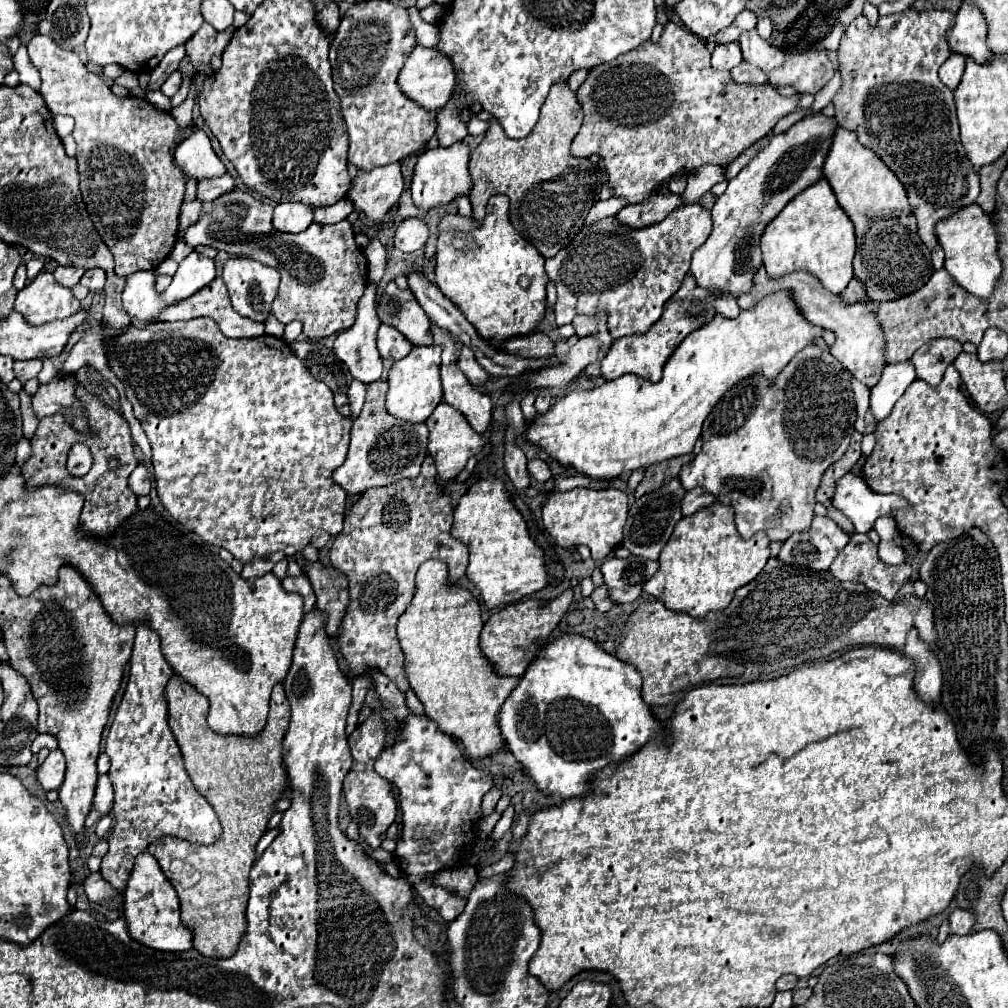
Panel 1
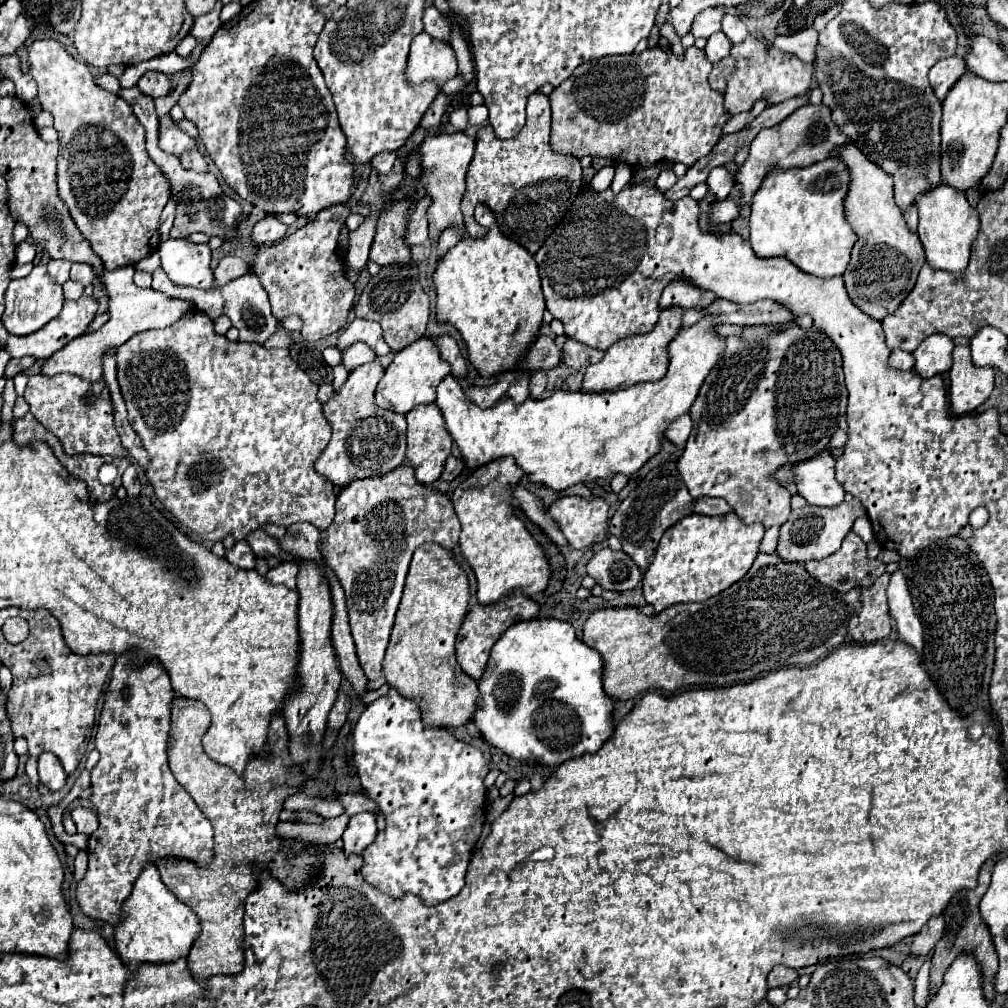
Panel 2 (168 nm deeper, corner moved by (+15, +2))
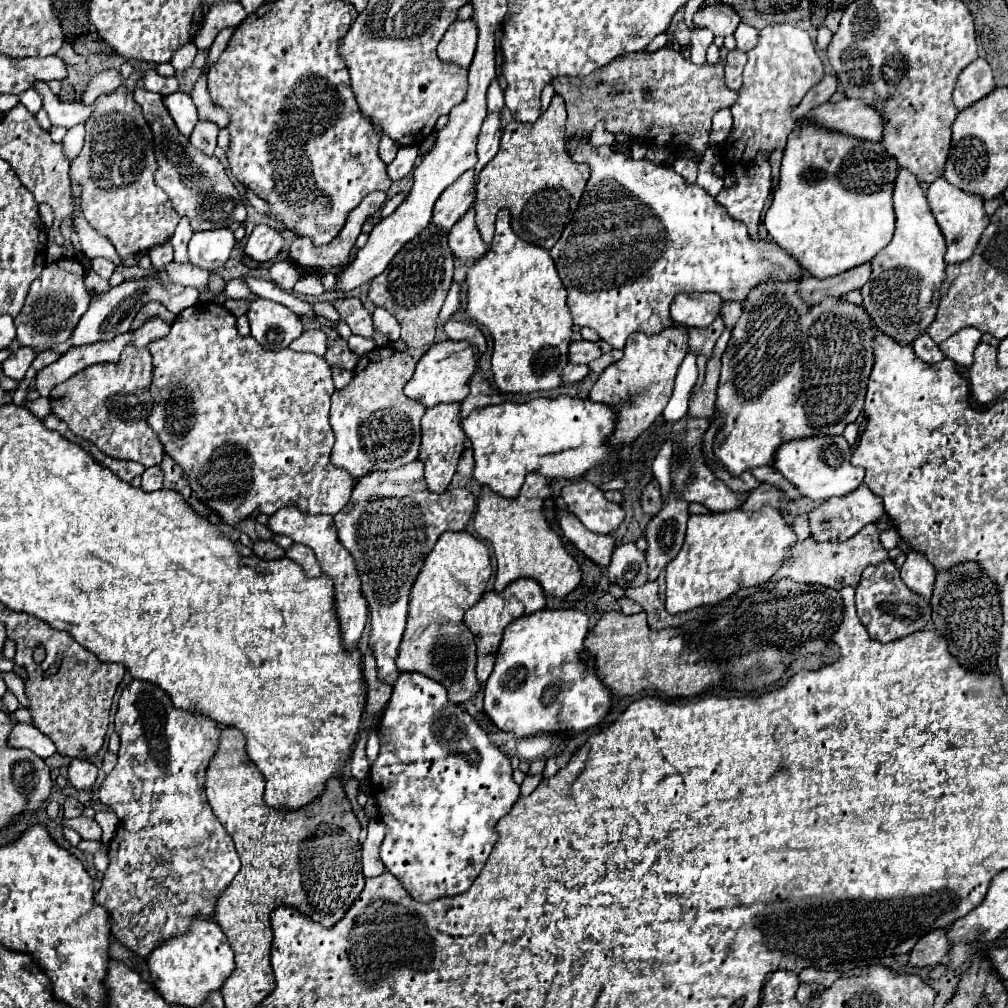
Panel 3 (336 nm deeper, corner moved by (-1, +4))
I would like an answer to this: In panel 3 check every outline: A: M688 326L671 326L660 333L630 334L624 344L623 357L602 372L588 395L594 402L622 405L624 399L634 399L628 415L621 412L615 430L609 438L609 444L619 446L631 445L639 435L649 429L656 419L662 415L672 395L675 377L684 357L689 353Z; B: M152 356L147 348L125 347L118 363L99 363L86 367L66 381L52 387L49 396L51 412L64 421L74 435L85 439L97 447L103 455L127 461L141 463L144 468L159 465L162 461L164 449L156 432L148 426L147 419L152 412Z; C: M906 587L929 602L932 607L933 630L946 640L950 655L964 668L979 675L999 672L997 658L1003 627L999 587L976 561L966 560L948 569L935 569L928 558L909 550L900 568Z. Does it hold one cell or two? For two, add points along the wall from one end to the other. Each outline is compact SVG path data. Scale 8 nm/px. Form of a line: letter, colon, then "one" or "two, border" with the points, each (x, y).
A: one
B: one
C: two, border (937, 570), (934, 575), (934, 584), (929, 602)

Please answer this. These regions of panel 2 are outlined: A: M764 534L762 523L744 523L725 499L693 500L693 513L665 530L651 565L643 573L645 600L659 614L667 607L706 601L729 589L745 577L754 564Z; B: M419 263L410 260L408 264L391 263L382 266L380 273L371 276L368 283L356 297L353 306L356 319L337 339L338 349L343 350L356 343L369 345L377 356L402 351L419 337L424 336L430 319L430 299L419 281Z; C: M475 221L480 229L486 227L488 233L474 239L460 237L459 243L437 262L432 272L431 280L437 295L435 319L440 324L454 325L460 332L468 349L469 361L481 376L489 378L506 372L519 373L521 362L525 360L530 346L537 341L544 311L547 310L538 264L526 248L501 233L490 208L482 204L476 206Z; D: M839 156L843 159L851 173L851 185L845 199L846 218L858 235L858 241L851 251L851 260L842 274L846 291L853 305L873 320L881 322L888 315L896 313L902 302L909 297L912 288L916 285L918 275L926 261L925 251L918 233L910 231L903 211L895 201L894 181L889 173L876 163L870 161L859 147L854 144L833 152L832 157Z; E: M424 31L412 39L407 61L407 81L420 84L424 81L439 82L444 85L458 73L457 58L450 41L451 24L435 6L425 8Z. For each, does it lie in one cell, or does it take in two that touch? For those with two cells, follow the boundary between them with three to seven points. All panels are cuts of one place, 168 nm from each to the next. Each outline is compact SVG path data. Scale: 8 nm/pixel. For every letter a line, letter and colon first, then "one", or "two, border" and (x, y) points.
A: two, border (693, 512), (709, 515), (724, 514), (728, 511), (732, 512)
B: two, border (356, 317), (375, 320), (381, 327), (384, 340), (391, 350)
C: one
D: one
E: two, border (424, 31), (436, 38), (448, 42)

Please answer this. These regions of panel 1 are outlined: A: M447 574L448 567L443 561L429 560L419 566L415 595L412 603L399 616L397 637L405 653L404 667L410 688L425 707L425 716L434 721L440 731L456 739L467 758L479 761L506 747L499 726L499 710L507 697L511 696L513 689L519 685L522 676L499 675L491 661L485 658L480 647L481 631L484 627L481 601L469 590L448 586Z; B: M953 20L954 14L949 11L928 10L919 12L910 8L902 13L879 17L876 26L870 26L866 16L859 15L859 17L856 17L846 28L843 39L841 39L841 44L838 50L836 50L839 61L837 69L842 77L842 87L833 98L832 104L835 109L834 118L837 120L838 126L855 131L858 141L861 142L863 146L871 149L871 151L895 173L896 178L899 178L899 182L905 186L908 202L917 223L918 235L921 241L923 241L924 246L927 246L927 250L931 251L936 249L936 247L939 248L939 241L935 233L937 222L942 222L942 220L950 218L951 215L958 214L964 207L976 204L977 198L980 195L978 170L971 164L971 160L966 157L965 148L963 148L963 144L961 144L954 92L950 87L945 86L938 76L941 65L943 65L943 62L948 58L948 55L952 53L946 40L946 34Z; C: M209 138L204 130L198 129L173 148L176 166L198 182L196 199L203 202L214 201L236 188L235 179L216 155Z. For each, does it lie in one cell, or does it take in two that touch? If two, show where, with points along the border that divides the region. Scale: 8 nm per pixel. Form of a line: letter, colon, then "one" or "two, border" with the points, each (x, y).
A: one
B: one
C: two, border (227, 173), (225, 172), (217, 178), (202, 179), (198, 182)

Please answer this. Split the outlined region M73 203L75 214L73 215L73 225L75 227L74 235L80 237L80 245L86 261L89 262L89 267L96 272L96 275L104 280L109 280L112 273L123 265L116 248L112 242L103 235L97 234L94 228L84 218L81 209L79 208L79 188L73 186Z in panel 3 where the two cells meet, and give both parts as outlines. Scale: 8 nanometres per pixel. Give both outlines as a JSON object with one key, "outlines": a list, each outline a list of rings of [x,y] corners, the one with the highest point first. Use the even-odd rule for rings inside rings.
{"outlines":[[[[73,186],[72,193],[75,208],[75,214],[73,215],[74,235],[76,238],[77,235],[80,237],[80,245],[82,245],[82,251],[79,252],[80,255],[83,255],[88,262],[91,259],[103,258],[112,261],[117,268],[121,267],[123,265],[122,259],[120,259],[112,242],[103,237],[103,235],[97,234],[88,223],[88,220],[84,218],[84,214],[82,214],[79,208],[79,188]]],[[[103,258],[91,259],[89,262],[89,267],[96,272],[98,277],[104,280],[109,280],[113,275],[112,273],[118,269],[112,261]]]]}

